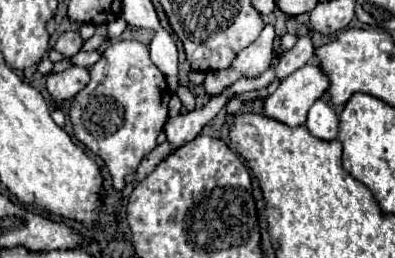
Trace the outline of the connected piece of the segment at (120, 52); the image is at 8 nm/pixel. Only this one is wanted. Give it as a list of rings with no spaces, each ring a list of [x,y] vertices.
[[[138,40],[110,44],[90,68],[90,74],[90,84],[74,96],[70,120],[76,138],[106,162],[114,188],[122,190],[126,174],[134,174],[140,160],[156,146],[156,138],[168,120],[170,90],[164,74],[152,64],[148,46]]]

